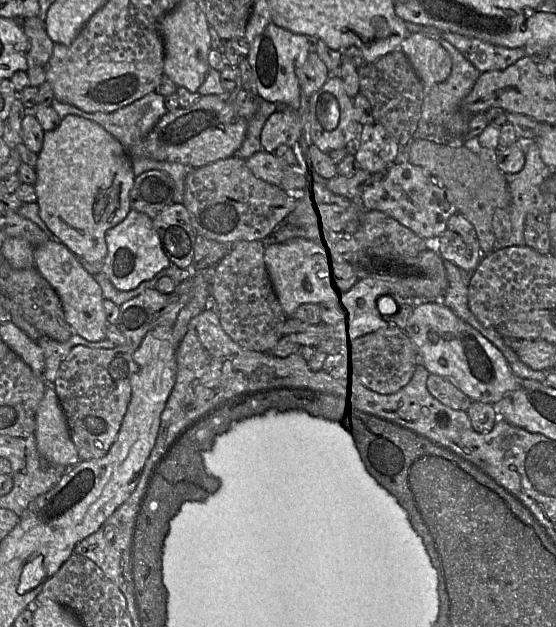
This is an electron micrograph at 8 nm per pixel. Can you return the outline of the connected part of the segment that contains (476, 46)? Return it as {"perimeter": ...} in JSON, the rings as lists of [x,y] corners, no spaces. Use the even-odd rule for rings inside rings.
{"perimeter":[[[443,33],[442,39],[452,44],[480,73],[503,71],[526,56],[524,47],[506,48],[455,33]]]}

